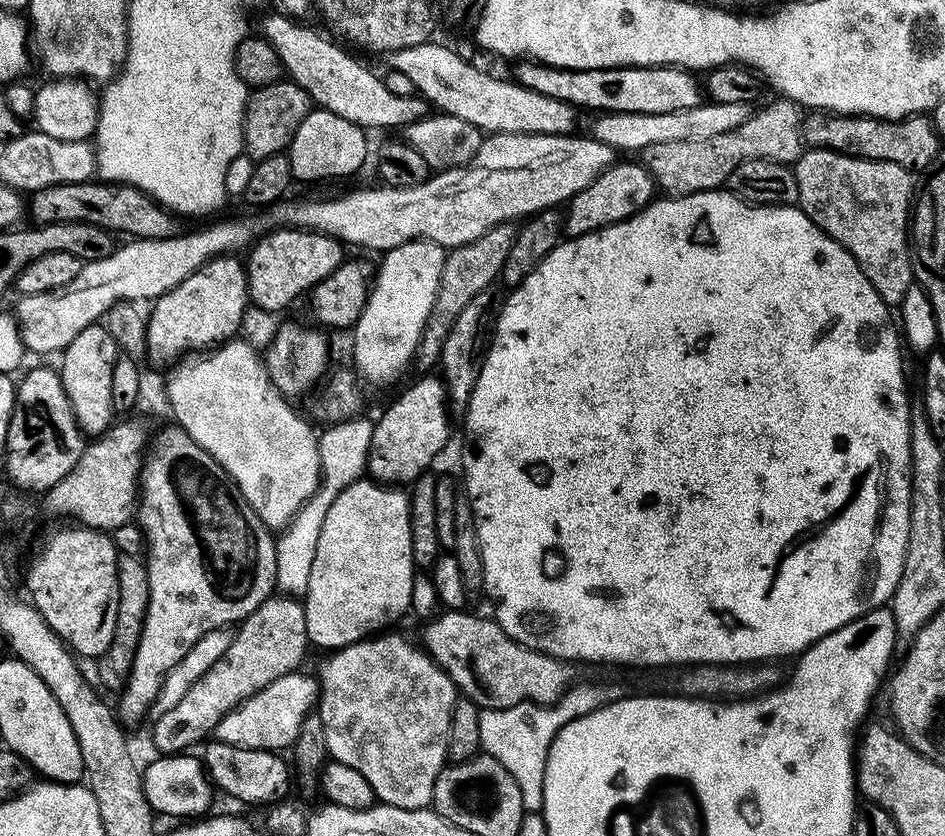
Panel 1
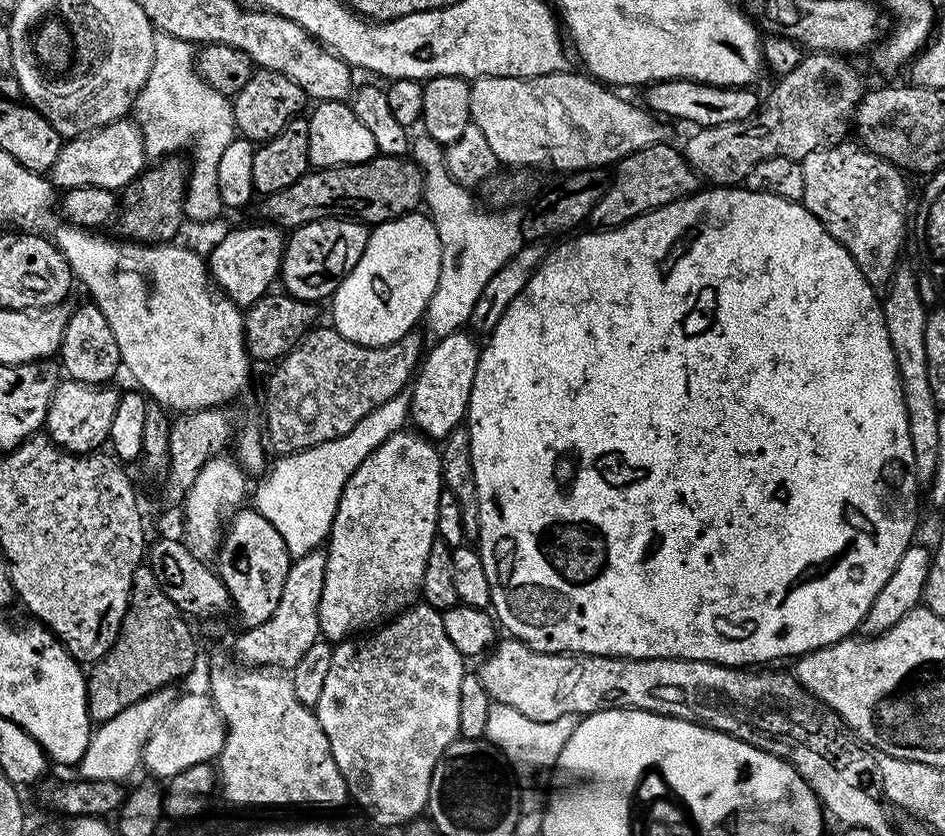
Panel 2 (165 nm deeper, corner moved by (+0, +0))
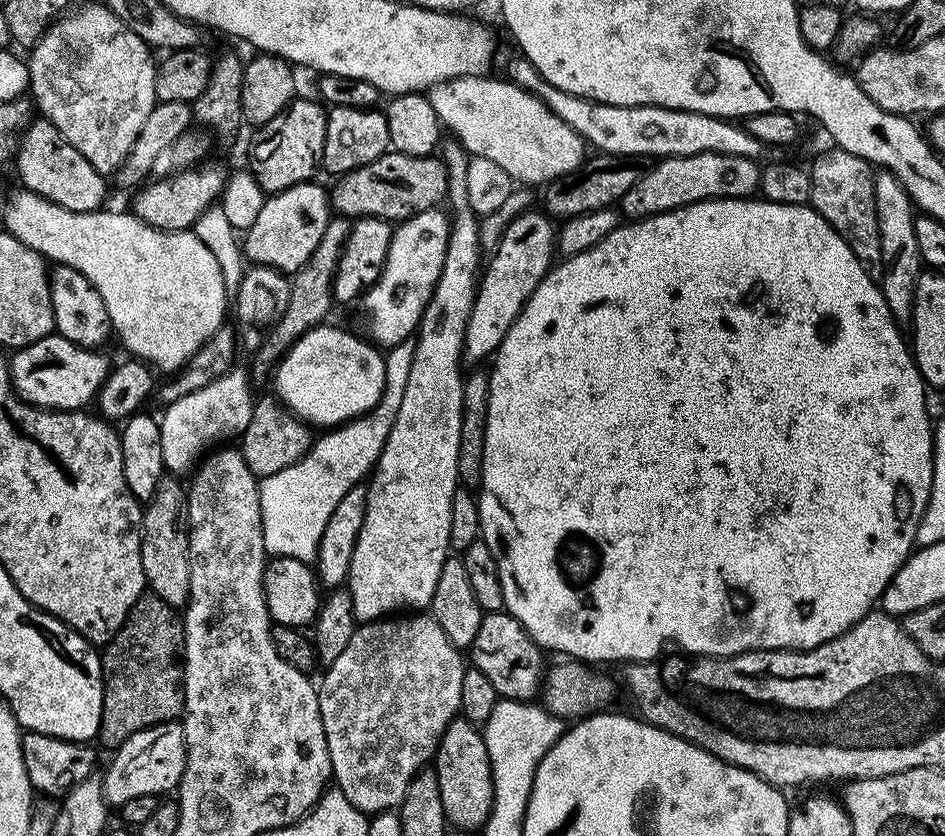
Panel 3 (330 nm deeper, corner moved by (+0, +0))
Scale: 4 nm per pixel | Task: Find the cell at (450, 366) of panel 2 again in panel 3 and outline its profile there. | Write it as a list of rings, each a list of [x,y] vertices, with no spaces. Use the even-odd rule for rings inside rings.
[[[543,211],[523,212],[508,223],[502,238],[491,249],[488,269],[485,267],[479,277],[473,308],[466,322],[463,359],[468,364],[479,365],[476,364],[479,360],[487,361],[500,349],[500,344],[506,338],[510,326],[514,326],[525,302],[532,297],[548,269],[553,267],[552,252],[554,256],[557,248],[557,225]]]

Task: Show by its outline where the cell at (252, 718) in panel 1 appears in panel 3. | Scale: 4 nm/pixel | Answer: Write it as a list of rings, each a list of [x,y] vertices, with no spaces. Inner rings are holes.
[[[179,723],[159,724],[153,728],[142,730],[138,734],[134,734],[126,743],[115,749],[112,765],[108,768],[108,773],[102,776],[102,787],[104,790],[104,798],[109,805],[119,806],[130,802],[130,798],[139,798],[141,794],[154,794],[163,797],[164,792],[168,792],[179,785],[184,767],[186,766],[186,742],[184,741],[184,729]]]

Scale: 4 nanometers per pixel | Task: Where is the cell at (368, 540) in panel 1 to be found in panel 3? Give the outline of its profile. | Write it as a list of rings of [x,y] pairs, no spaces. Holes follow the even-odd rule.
[[[448,138],[441,143],[440,157],[447,170],[445,199],[452,210],[446,258],[443,272],[430,302],[424,308],[423,318],[416,332],[414,358],[410,362],[410,378],[406,378],[406,390],[402,393],[402,407],[398,410],[398,418],[394,418],[394,426],[390,426],[390,438],[386,438],[386,446],[367,481],[366,518],[362,518],[362,530],[354,546],[354,558],[350,558],[346,581],[348,593],[354,602],[354,614],[360,622],[375,622],[405,610],[427,609],[434,598],[434,586],[438,586],[438,574],[442,574],[442,562],[446,562],[450,554],[450,502],[460,479],[458,442],[462,438],[462,390],[465,377],[465,373],[460,372],[460,364],[464,360],[466,322],[469,320],[478,287],[478,260],[482,245],[480,220],[467,197],[469,153],[458,140]]]

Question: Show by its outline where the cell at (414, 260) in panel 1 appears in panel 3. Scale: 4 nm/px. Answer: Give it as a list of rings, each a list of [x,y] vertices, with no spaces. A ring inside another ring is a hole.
[[[431,208],[395,225],[382,274],[376,285],[362,297],[364,316],[368,319],[373,336],[371,339],[377,345],[400,344],[409,339],[420,326],[424,308],[431,300],[446,258],[450,220],[442,213]]]

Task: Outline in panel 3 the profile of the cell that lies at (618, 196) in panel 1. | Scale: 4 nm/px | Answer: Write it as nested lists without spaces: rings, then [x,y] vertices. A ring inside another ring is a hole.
[[[686,154],[657,159],[652,169],[641,171],[638,182],[622,194],[618,208],[625,221],[644,220],[675,208],[685,208],[703,200],[742,200],[760,191],[761,165],[751,156],[718,154]]]

